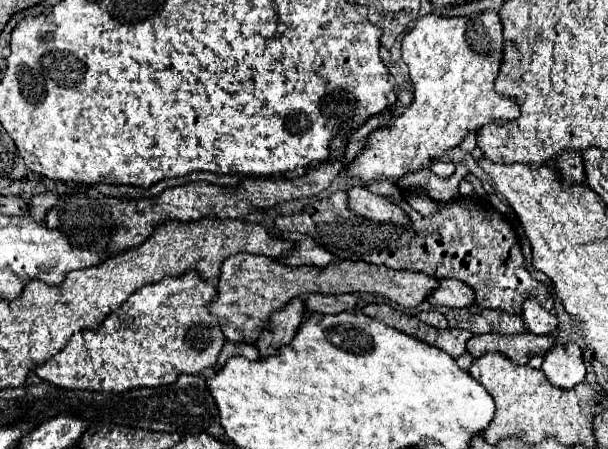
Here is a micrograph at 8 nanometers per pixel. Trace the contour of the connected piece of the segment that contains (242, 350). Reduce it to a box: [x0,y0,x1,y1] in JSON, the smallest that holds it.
[214,344,258,370]

